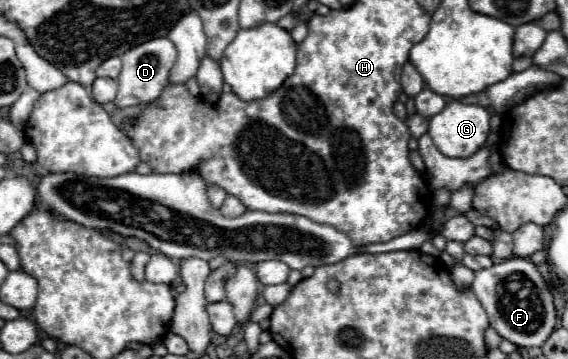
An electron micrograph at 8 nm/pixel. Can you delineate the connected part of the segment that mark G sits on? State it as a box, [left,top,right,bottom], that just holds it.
[429,100,491,158]

